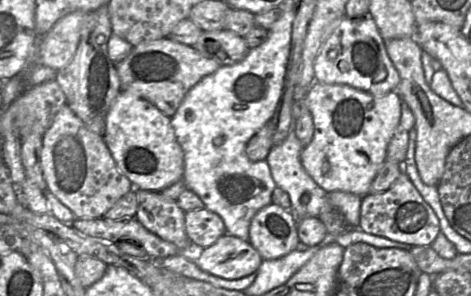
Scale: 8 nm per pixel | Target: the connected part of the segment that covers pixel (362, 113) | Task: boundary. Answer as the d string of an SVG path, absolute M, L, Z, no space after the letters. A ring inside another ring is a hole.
M316 82L305 102L314 125L313 137L300 154L307 174L326 192L369 194L374 177L386 161L387 145L400 124L402 100L397 91L373 96L344 84Z

